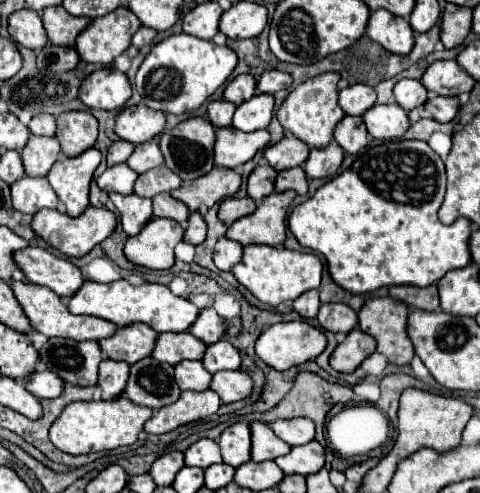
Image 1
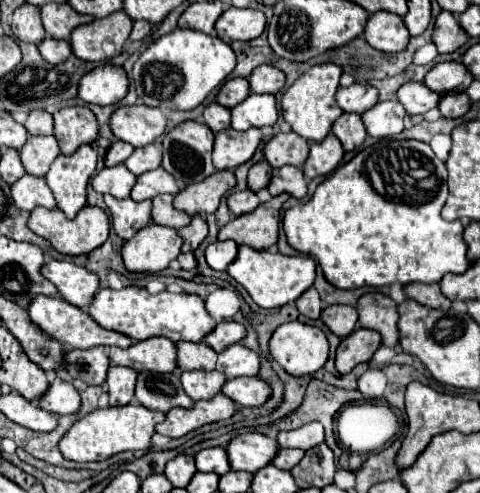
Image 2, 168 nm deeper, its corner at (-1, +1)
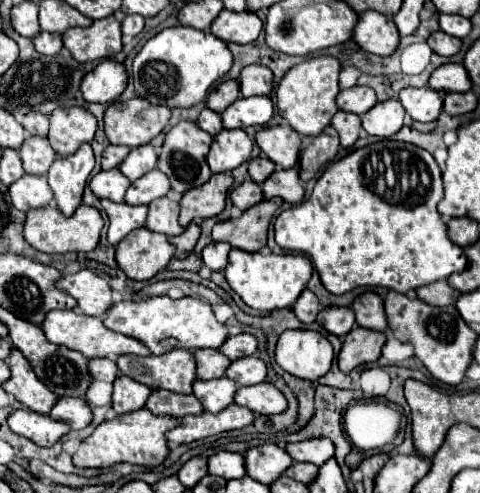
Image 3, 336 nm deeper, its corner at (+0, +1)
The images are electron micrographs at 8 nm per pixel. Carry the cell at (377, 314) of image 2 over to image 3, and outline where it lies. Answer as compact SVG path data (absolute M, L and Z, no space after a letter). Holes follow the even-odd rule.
M375 292L359 294L353 300L351 308L355 312L357 326L371 328L371 330L377 330L377 332L383 332L387 328L387 316L385 316L385 310L383 310L383 300Z

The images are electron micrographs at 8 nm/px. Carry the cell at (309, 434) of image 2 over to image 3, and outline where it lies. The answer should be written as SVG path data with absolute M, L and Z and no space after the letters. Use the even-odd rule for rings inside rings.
M313 438L297 444L287 444L285 448L289 456L297 462L311 462L315 466L323 466L327 458L335 456L335 446L329 438Z

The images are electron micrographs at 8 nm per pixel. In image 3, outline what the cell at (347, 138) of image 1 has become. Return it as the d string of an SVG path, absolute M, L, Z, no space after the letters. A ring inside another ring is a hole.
M337 112L333 116L333 128L339 132L339 138L341 138L341 146L343 148L349 148L355 144L355 140L359 138L359 132L361 132L361 118L355 116L355 114L349 114L349 112Z

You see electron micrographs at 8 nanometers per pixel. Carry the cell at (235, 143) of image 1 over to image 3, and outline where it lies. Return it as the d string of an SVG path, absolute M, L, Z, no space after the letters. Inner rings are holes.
M221 130L211 144L207 162L213 174L229 172L241 166L251 156L253 142L243 130Z

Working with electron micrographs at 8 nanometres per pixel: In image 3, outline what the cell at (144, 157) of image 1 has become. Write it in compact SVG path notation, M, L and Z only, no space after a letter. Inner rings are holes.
M145 144L139 148L131 148L129 156L121 162L119 170L133 182L143 174L151 172L155 166L157 166L157 152L153 150L153 146Z

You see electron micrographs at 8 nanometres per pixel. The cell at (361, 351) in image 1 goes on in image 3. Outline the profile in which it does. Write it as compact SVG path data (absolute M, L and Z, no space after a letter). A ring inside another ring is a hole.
M359 326L353 328L345 336L343 348L337 356L339 368L343 372L351 372L359 364L369 364L369 362L379 360L385 340L387 338L383 332L375 332L375 330L367 330L367 328L359 328Z

